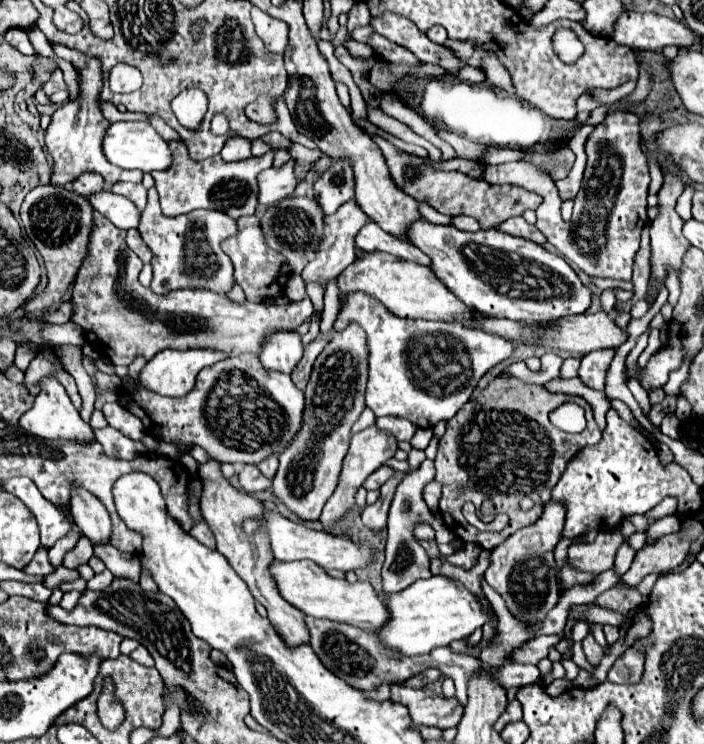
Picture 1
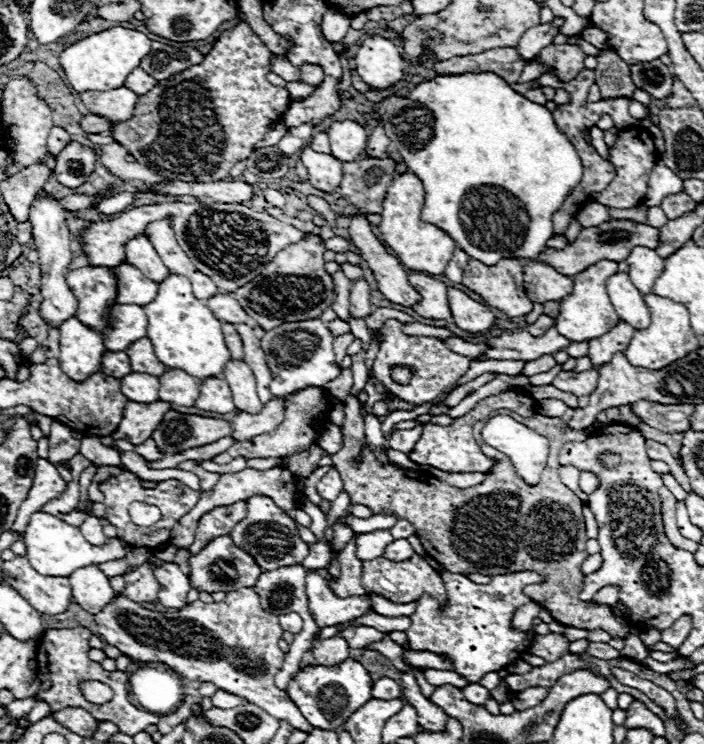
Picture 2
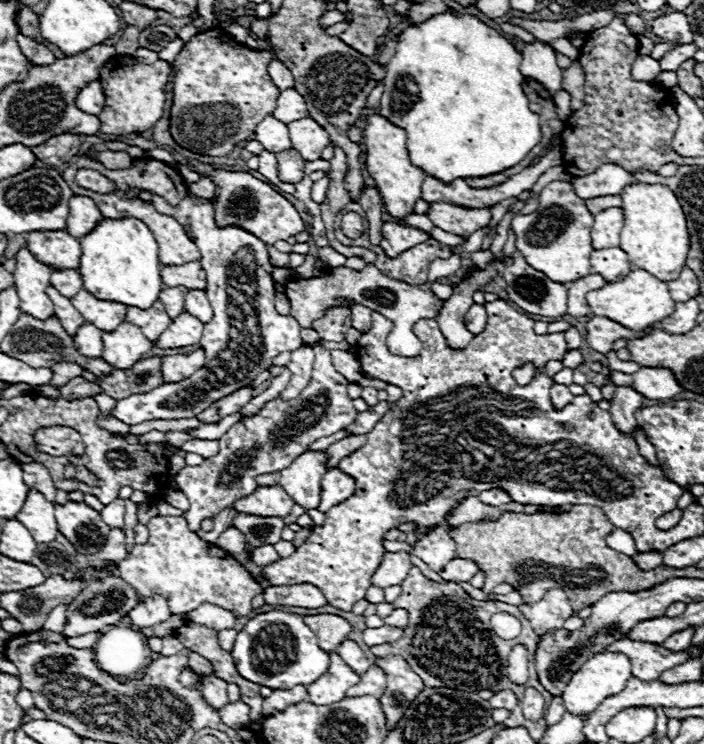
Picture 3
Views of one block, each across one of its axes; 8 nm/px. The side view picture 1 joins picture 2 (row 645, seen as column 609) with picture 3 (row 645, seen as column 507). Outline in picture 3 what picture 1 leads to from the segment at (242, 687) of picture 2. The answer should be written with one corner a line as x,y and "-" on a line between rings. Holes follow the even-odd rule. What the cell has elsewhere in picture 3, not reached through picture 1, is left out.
166,636
166,638
162,638
164,640
164,646
162,646
162,656
172,656
172,654
176,654
176,652
180,652
180,650
184,650
184,646
182,646
182,642
180,640
176,640
174,636

